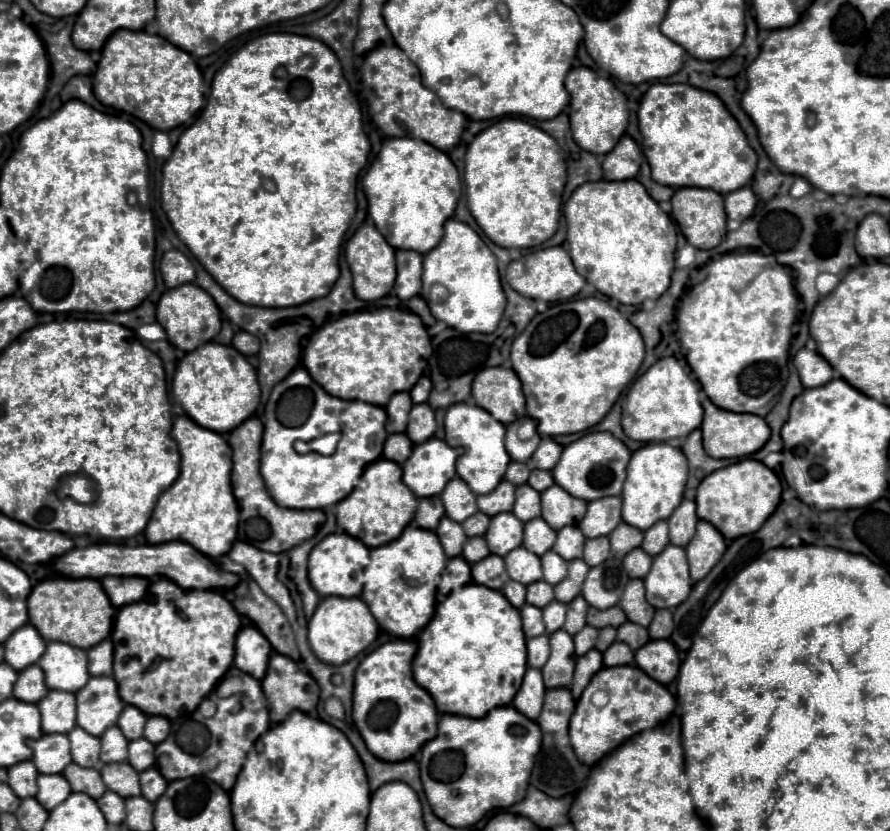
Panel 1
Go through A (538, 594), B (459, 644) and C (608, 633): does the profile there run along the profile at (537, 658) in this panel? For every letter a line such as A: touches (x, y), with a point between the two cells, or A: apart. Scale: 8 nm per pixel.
A: apart
B: touches (525, 654)
C: apart

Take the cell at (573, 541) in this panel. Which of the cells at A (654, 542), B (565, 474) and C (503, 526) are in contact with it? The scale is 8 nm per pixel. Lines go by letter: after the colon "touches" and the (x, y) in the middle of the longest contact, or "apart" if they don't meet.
A: apart
B: apart
C: apart

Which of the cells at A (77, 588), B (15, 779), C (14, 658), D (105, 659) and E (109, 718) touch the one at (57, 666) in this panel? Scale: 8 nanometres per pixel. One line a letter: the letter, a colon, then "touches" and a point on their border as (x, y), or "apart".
A: touches (67, 642)
B: apart
C: touches (42, 653)
D: touches (87, 663)
E: touches (83, 685)

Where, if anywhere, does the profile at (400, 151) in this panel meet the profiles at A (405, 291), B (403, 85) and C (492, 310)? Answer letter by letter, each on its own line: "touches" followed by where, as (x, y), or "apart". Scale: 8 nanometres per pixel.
A: touches (410, 249)
B: touches (418, 138)
C: touches (442, 235)

